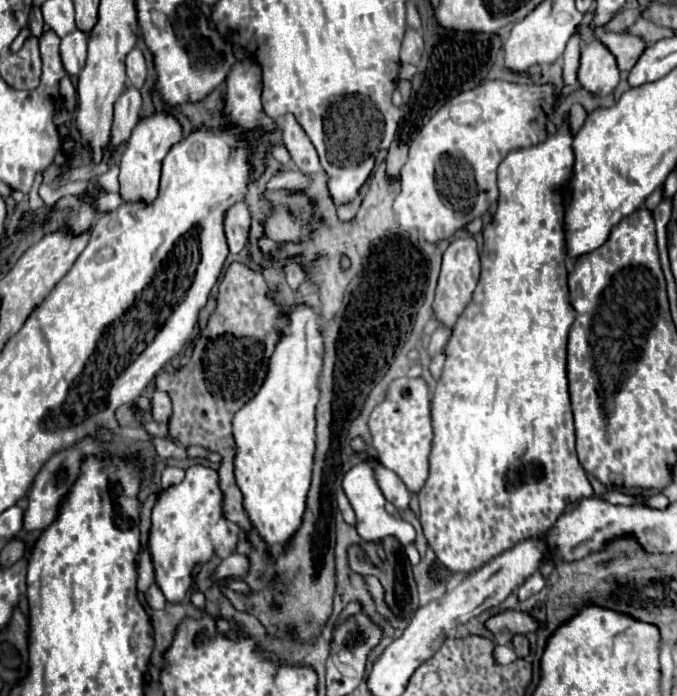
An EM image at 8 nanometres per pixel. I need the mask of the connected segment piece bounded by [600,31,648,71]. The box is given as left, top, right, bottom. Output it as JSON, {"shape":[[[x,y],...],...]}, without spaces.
{"shape":[[[600,33],[600,39],[606,43],[606,47],[614,53],[620,71],[630,71],[632,65],[640,59],[640,53],[648,47],[648,43],[642,37],[630,35],[630,33]]]}

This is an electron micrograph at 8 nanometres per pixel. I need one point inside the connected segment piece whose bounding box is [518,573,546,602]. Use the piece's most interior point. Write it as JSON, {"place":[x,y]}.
{"place":[533,584]}

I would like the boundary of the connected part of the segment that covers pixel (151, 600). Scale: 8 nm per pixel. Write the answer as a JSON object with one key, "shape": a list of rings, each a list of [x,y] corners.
{"shape":[[[156,583],[152,584],[146,591],[145,598],[153,610],[161,610],[166,606],[166,599]]]}

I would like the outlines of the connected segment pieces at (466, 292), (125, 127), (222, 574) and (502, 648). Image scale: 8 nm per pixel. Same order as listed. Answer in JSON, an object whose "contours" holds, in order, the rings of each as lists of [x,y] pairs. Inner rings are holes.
{"contours":[[[[472,237],[464,239],[454,239],[448,249],[444,251],[442,257],[442,271],[438,279],[438,289],[436,289],[436,299],[434,299],[434,313],[442,321],[442,325],[452,327],[460,313],[466,309],[468,301],[472,299],[472,293],[478,285],[480,277],[480,253],[478,253],[478,243]]],[[[128,85],[124,89],[124,93],[116,99],[116,105],[114,105],[112,147],[118,147],[120,143],[124,143],[130,137],[132,129],[140,121],[140,107],[142,107],[140,91],[132,89],[132,85]]],[[[230,555],[228,559],[222,559],[220,565],[214,569],[213,583],[219,583],[226,577],[242,577],[248,571],[248,559],[244,555]]],[[[496,645],[496,649],[494,649],[494,657],[496,657],[496,661],[502,663],[502,665],[514,663],[514,661],[518,659],[516,653],[514,653],[514,649],[512,649],[510,645]]]]}

